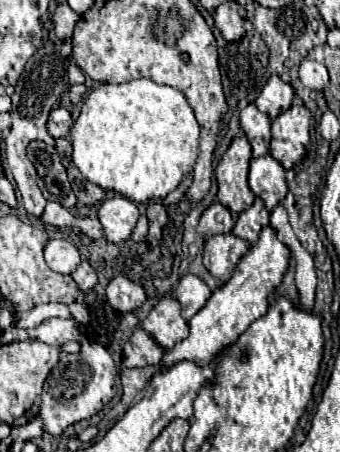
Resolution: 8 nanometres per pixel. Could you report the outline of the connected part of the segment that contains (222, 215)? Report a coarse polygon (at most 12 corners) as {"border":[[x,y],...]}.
{"border":[[214,202],[202,212],[198,232],[210,238],[234,226],[230,210]]}

